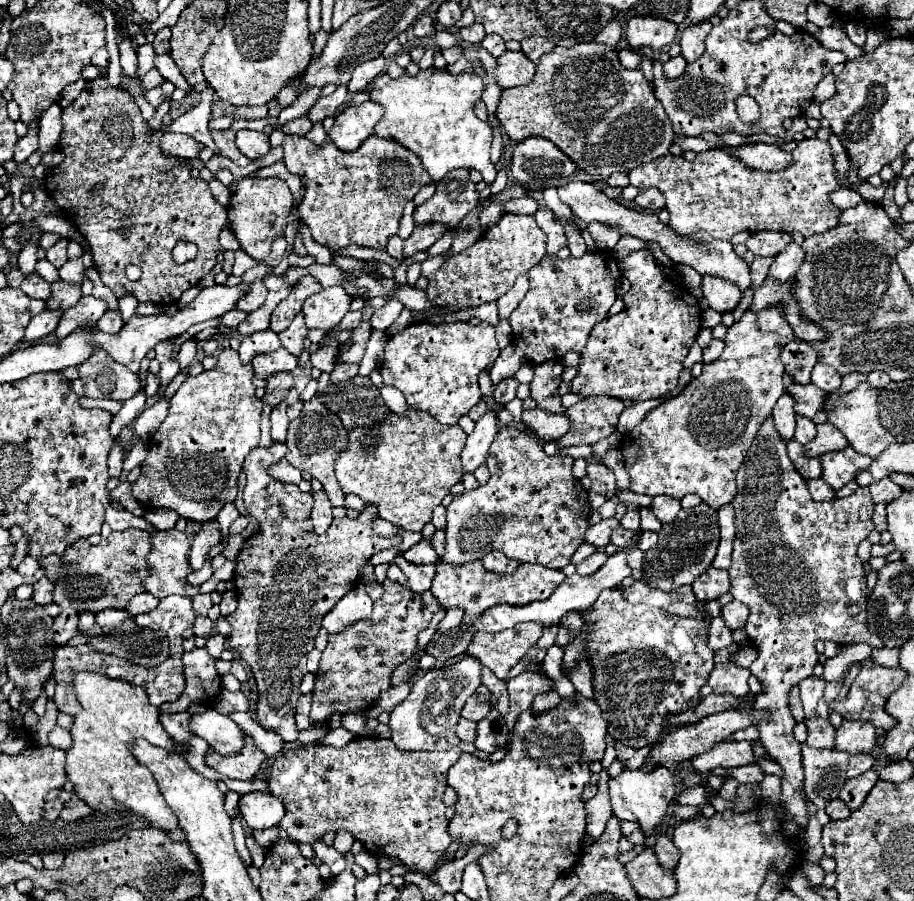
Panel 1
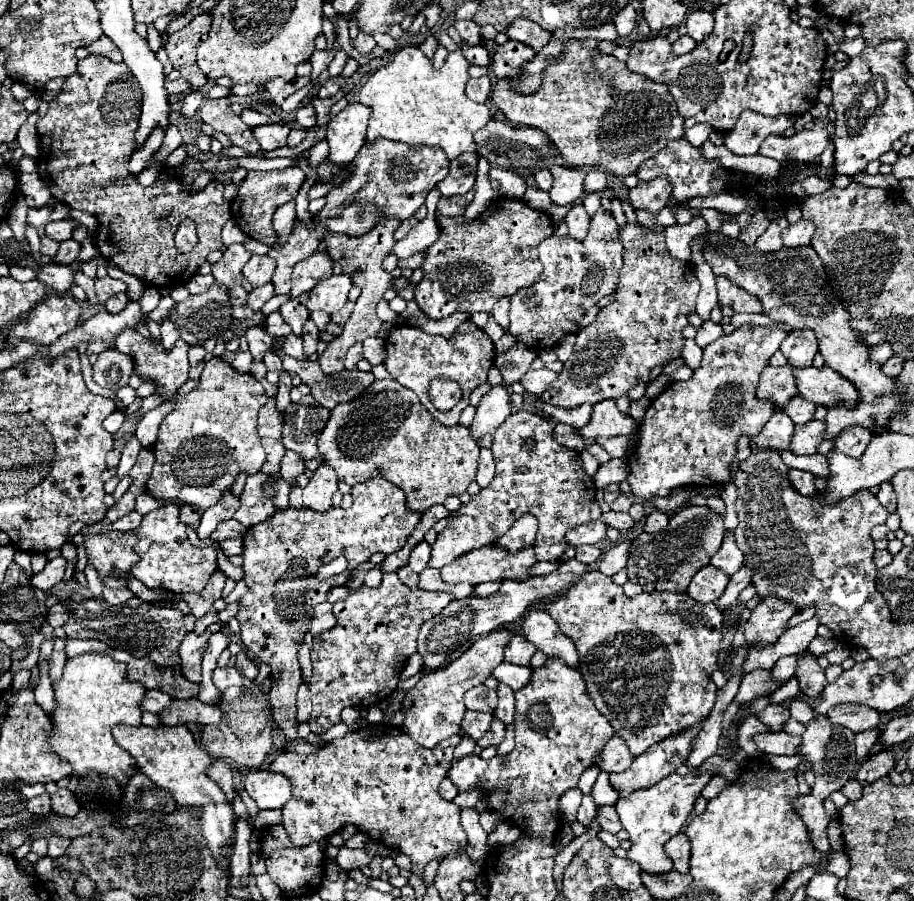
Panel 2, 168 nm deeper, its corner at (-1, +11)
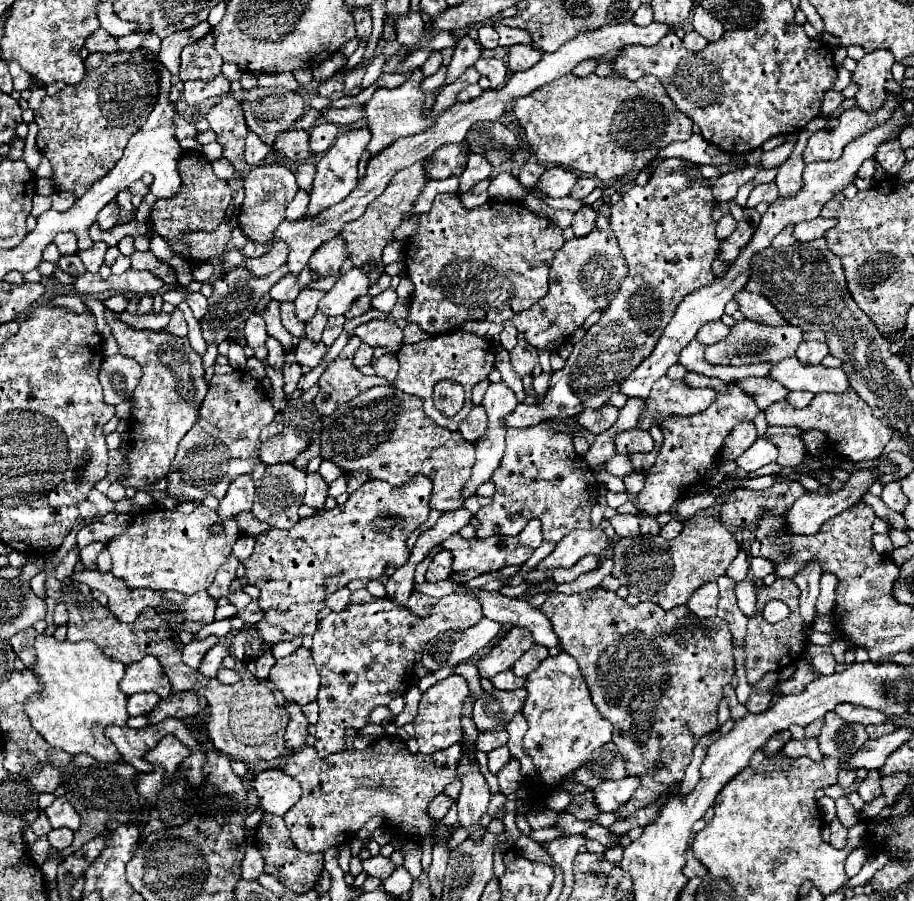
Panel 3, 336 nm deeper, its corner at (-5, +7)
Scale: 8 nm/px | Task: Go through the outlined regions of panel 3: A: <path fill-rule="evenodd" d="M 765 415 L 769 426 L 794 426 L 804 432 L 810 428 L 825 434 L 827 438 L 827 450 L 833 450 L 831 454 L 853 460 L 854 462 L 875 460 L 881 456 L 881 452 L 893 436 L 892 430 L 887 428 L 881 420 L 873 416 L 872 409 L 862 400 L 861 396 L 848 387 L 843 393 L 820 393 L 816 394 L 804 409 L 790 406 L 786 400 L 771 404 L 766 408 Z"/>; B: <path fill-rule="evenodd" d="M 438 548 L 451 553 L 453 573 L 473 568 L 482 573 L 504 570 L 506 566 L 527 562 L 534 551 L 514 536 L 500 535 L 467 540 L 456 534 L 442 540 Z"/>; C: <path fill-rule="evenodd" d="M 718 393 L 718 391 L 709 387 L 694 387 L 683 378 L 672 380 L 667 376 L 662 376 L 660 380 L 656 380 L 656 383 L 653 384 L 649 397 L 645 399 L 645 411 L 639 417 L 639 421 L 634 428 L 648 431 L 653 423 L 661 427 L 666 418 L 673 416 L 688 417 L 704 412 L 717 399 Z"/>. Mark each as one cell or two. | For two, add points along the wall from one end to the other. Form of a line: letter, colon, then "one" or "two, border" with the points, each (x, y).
A: one
B: one
C: one

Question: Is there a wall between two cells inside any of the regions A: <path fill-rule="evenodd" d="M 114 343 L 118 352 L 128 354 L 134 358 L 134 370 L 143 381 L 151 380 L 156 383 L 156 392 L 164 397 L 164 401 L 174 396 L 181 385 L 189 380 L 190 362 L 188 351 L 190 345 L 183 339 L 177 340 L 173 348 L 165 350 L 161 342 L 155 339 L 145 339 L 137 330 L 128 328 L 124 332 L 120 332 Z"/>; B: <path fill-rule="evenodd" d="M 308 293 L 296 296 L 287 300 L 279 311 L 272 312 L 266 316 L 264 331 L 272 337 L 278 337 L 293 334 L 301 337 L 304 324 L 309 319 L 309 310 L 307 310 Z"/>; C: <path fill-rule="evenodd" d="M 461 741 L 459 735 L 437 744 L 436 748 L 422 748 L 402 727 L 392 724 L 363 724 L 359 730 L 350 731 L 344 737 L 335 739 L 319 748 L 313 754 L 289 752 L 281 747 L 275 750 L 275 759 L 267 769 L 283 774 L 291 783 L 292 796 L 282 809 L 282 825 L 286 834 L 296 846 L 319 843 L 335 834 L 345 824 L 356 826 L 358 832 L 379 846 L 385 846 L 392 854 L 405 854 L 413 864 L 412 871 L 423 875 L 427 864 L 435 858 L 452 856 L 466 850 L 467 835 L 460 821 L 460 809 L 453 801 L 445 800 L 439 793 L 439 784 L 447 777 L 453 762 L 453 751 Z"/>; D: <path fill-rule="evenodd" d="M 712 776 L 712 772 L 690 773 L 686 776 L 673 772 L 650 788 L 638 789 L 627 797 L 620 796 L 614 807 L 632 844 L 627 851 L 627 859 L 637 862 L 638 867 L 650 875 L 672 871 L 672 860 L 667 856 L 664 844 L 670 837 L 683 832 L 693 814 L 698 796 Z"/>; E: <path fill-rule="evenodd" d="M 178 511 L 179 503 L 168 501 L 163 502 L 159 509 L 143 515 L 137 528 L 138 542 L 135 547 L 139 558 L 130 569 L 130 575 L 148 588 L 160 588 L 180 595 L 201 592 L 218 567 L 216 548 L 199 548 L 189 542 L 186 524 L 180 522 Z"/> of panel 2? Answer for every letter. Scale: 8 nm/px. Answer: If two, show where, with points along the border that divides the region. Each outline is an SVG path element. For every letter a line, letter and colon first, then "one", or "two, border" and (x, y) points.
A: one
B: two, border (277, 311), (291, 328), (292, 333)
C: one
D: one
E: one

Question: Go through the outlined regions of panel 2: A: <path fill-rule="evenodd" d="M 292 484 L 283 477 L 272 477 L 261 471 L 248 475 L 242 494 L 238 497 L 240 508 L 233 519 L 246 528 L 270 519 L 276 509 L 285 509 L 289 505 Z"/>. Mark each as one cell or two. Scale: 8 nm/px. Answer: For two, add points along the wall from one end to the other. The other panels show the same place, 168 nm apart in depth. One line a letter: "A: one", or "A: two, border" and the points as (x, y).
A: one

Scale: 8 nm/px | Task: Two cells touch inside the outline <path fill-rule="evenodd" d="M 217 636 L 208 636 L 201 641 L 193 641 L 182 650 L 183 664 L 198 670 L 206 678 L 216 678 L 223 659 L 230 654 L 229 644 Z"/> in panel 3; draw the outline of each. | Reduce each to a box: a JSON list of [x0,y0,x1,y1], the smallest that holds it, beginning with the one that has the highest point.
[[182,635,221,670],[198,641,230,678]]

